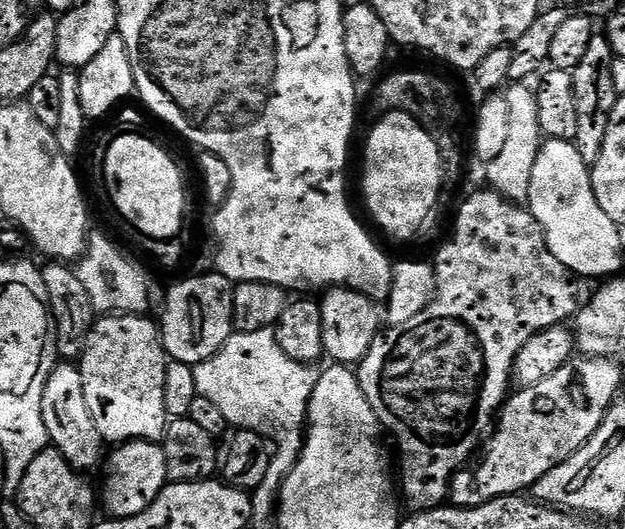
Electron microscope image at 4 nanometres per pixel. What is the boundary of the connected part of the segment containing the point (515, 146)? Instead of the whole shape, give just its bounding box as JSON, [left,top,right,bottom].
[484,83,544,206]

